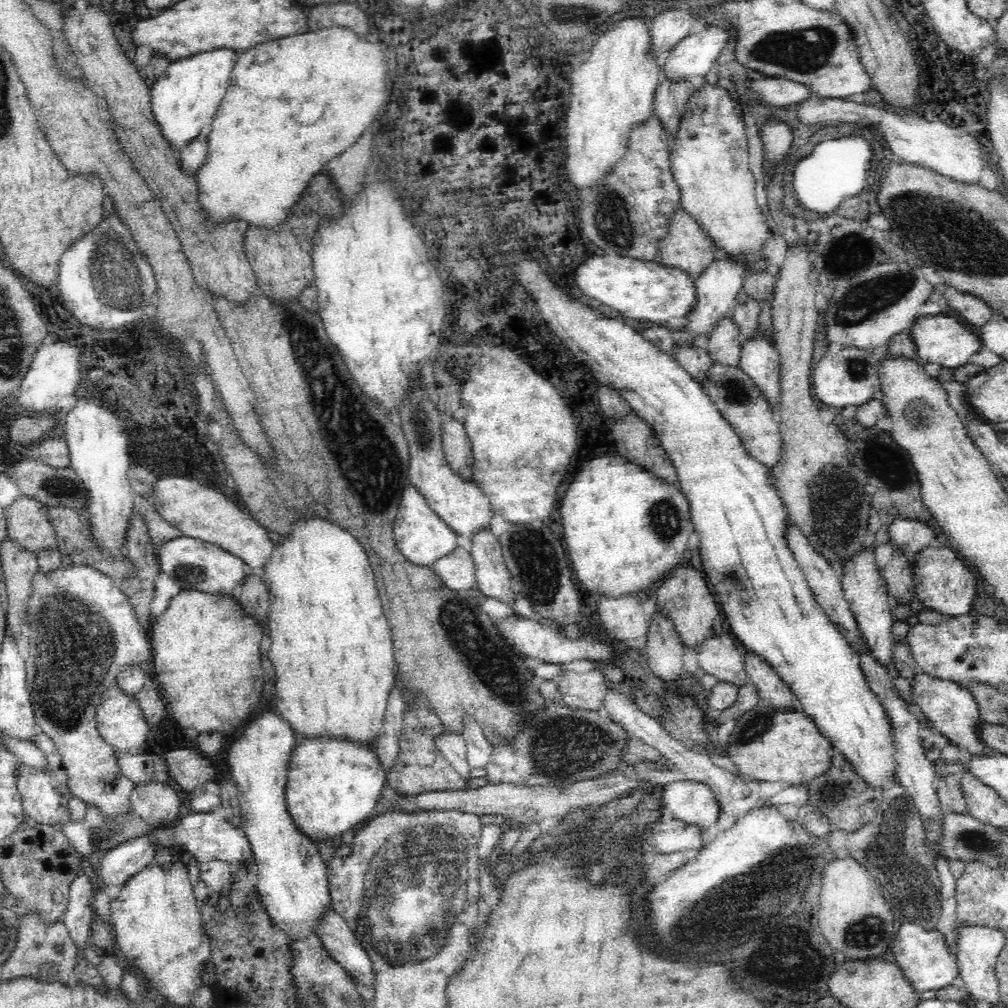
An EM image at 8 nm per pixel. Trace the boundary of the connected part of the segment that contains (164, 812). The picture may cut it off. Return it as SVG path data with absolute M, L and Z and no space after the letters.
M144 781L134 786L130 806L134 813L148 823L163 827L178 820L180 791L172 788L169 781Z

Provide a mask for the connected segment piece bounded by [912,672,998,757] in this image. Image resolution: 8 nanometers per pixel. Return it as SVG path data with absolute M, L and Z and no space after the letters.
M918 672L913 679L912 687L912 702L917 710L921 711L921 714L944 736L947 736L954 747L960 746L962 750L966 750L973 757L995 756L998 754L994 751L994 748L989 748L986 741L982 739L981 728L984 722L980 718L977 702L968 689L921 672Z

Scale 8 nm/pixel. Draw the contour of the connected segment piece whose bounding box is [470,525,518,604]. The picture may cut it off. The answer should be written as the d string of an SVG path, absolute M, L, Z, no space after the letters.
M482 525L471 534L470 551L475 562L477 586L486 596L515 603L518 597L510 590L508 567L498 536L489 525Z

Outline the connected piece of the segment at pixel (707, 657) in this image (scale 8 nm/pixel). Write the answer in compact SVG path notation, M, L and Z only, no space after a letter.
M712 631L710 636L692 646L702 673L714 675L720 682L732 682L742 686L748 682L744 657L727 631Z

